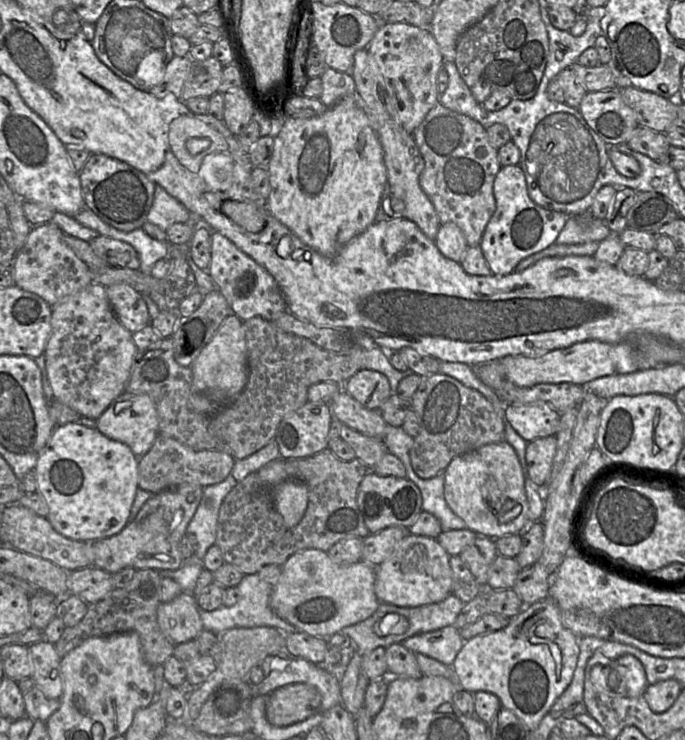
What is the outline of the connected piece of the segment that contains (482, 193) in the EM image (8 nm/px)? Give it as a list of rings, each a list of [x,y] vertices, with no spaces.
[[[438,103],[413,131],[412,137],[425,163],[419,176],[419,183],[433,204],[440,224],[456,224],[463,232],[469,247],[479,246],[485,228],[496,208],[493,184],[502,167],[497,149],[489,143],[486,129],[470,117],[449,110]]]

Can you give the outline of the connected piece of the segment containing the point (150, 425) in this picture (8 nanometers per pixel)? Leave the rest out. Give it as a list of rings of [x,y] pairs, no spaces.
[[[124,391],[96,419],[96,429],[108,438],[124,443],[138,457],[144,456],[159,435],[157,411],[147,394],[132,394]]]

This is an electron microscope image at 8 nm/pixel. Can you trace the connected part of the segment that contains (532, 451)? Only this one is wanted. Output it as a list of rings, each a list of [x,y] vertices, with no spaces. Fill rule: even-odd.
[[[555,436],[528,442],[525,450],[526,477],[537,486],[547,485],[550,480],[556,450]]]

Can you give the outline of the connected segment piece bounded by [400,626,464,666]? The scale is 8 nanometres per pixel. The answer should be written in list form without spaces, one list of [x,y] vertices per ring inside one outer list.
[[[446,626],[432,632],[414,635],[400,644],[413,654],[422,654],[442,664],[452,666],[463,643],[459,630],[454,626]]]

